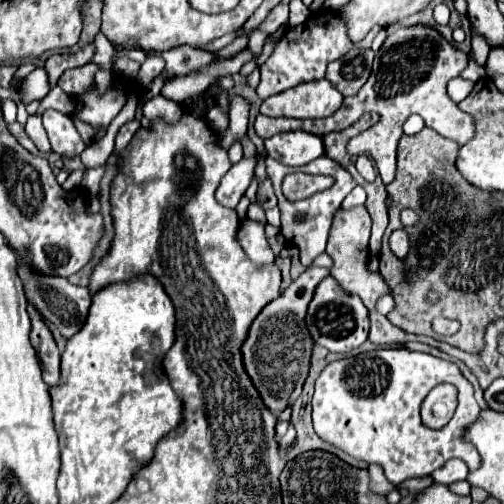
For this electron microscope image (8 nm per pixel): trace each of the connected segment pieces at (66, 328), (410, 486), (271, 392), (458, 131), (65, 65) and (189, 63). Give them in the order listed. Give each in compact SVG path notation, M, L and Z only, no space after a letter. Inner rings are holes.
M28 263L18 265L18 275L24 283L26 299L30 301L30 305L36 305L36 311L40 311L40 315L44 315L44 319L52 321L58 327L58 331L62 333L62 337L70 339L84 325L86 315L88 315L88 307L92 301L86 287L76 287L76 285L68 283L66 277L34 273L34 269Z
M431 476L412 478L397 486L397 490L408 489L411 493L418 493L433 484Z
M308 267L278 299L270 301L266 309L260 311L260 317L256 317L252 323L248 341L244 343L244 365L248 365L248 375L252 377L256 389L260 389L264 403L274 415L280 415L296 401L308 375L312 337L304 325L304 317L308 301L324 277L328 277L328 269Z
M416 23L416 25L400 27L394 33L390 33L388 39L384 41L384 45L378 49L376 59L374 59L374 67L372 67L372 73L370 73L366 85L354 97L344 97L342 107L334 115L330 115L326 119L288 119L288 117L266 117L266 115L258 115L254 127L256 127L256 133L262 139L268 139L268 137L272 137L272 135L276 135L280 131L294 131L294 129L304 129L304 131L310 131L310 133L316 133L316 135L326 135L328 131L340 131L342 127L350 127L354 121L360 119L362 113L374 111L374 113L380 115L379 125L378 123L374 123L372 129L366 129L366 131L358 133L356 137L352 137L348 141L348 153L350 155L368 155L372 161L376 157L378 173L383 183L388 185L394 180L396 175L398 141L403 135L402 123L406 121L408 115L412 115L412 113L422 115L426 127L434 129L436 133L440 133L446 139L460 141L460 145L464 145L464 141L468 141L470 137L474 137L474 121L472 121L472 117L468 117L466 113L462 113L456 107L456 103L448 97L448 91L446 91L448 81L454 79L454 77L458 77L460 71L464 71L466 67L468 67L468 55L464 51L456 49L452 43L448 43L434 25Z
M88 45L88 47L84 47L84 49L78 51L78 53L68 53L68 51L64 51L64 53L54 53L52 57L48 57L44 69L46 69L46 73L48 73L48 83L50 83L50 87L56 87L58 77L60 77L66 69L86 65L92 55L94 55L94 45Z
M178 45L176 49L168 51L148 51L146 57L162 57L166 61L166 71L174 77L184 77L190 73L196 73L216 61L216 55L204 49L196 49L190 45Z

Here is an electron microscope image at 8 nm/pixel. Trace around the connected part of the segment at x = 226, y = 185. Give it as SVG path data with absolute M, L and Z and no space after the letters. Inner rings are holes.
M256 153L254 157L244 157L242 161L234 163L230 167L230 171L222 177L220 189L216 191L216 199L220 201L220 205L232 207L232 209L238 205L238 201L242 199L242 195L246 193L246 189L252 183L258 157L266 157L266 153Z

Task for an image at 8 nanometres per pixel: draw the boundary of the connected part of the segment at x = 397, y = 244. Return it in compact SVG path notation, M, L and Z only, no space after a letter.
M404 229L395 230L389 237L389 246L397 257L406 257L410 250L410 241Z

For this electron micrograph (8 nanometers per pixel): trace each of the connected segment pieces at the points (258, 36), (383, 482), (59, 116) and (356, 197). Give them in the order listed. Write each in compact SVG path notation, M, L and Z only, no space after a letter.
M254 31L252 37L250 37L250 43L248 43L248 49L258 57L262 53L262 45L264 45L264 39L266 39L266 33L262 31Z
M370 465L370 467L368 467L368 473L370 473L370 491L372 491L372 493L386 495L386 493L392 491L392 483L384 477L380 465Z
M48 109L44 113L44 129L52 143L52 151L64 157L74 157L84 151L84 141L80 139L72 119L60 111Z
M357 185L344 199L341 208L350 209L359 205L363 205L366 201L367 195L365 190Z

